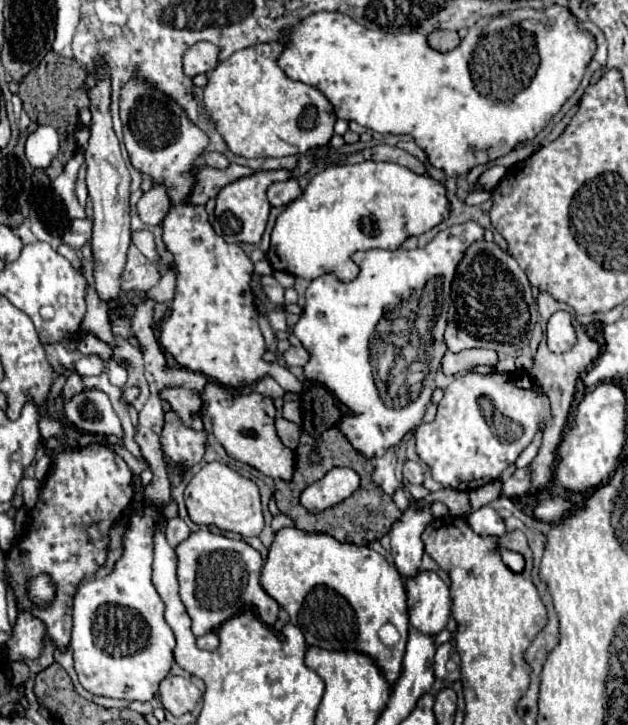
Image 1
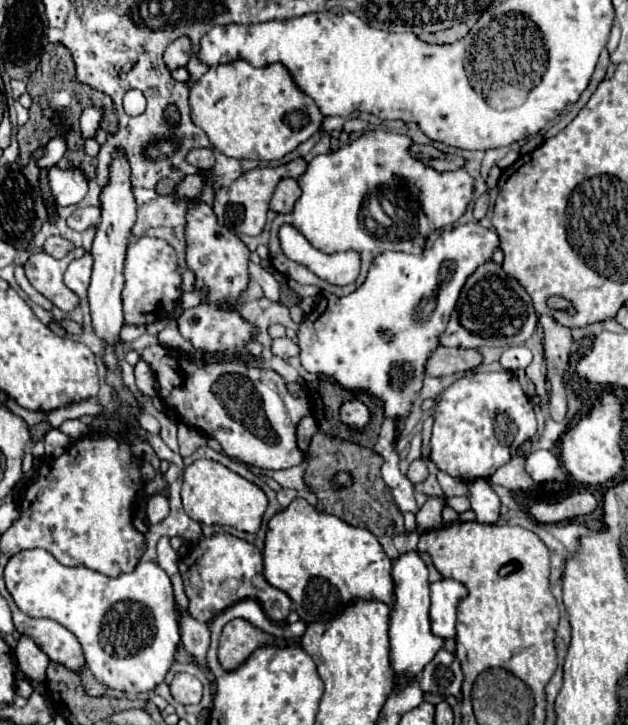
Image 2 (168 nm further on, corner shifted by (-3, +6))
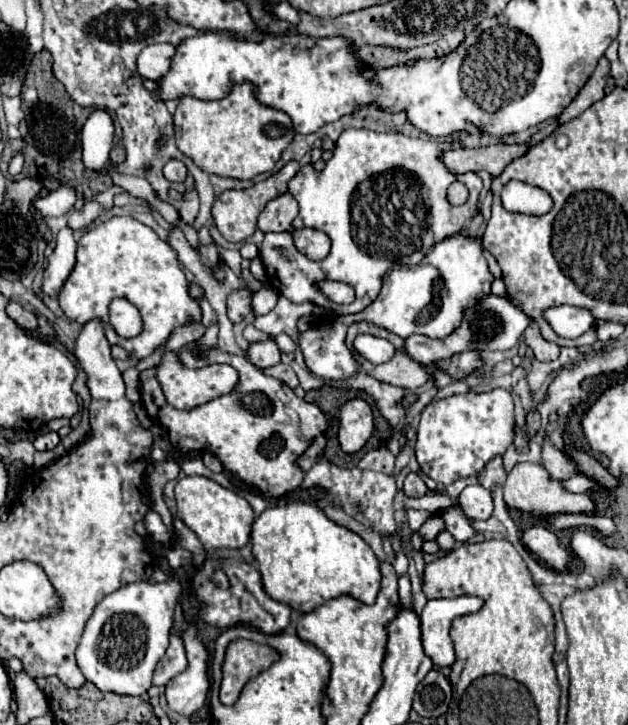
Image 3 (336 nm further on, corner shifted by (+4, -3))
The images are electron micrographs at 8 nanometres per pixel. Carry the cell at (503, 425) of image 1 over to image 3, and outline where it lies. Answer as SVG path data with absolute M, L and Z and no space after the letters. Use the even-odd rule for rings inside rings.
M497 387L491 391L451 395L427 405L421 413L417 431L417 461L421 471L433 481L451 485L457 479L477 477L485 465L507 451L515 439L515 409L509 391Z

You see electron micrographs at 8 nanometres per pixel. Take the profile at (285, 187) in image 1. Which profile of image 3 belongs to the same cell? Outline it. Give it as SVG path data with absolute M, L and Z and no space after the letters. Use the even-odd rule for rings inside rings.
M283 193L271 199L259 215L259 229L267 231L287 231L291 229L291 221L295 219L299 207L291 193Z

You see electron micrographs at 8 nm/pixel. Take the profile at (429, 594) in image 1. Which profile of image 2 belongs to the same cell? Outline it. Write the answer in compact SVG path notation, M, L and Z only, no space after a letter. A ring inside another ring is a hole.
M438 580L430 584L430 622L432 632L444 640L456 638L456 608L462 598L468 596L468 590L454 580Z

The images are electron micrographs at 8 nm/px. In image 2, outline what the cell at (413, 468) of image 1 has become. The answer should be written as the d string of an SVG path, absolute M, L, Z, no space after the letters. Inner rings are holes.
M414 460L408 468L408 480L412 484L418 484L418 482L424 482L428 478L428 468L426 468L426 462L424 460Z

